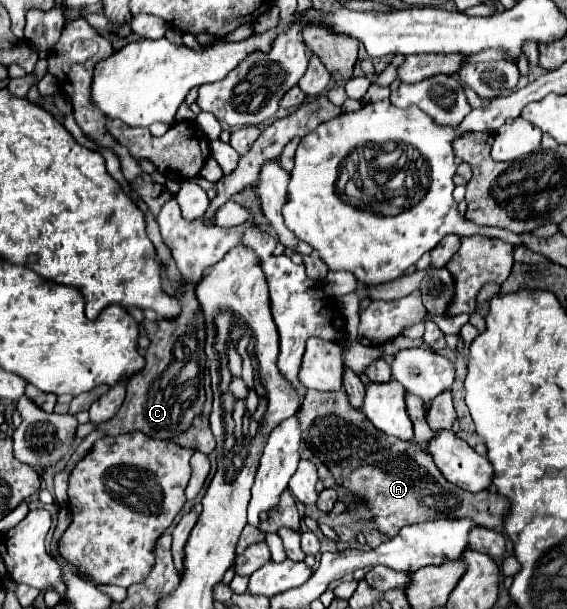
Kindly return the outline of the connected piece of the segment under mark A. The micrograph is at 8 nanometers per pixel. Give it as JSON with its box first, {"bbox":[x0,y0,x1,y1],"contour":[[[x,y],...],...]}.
{"bbox":[299,390,509,538],"contour":[[[307,390],[301,410],[299,410],[299,422],[301,422],[301,432],[307,448],[331,470],[333,478],[337,484],[353,490],[357,496],[369,504],[369,510],[375,516],[375,524],[381,534],[393,538],[403,526],[427,522],[427,520],[439,520],[439,518],[471,518],[483,528],[493,528],[497,532],[503,532],[503,522],[505,516],[509,514],[509,500],[505,496],[499,496],[495,492],[465,492],[451,482],[445,480],[441,470],[435,466],[429,454],[421,452],[421,446],[415,442],[405,442],[393,436],[387,436],[385,432],[377,430],[361,410],[355,410],[347,394],[341,392],[317,392],[317,390]]]}

